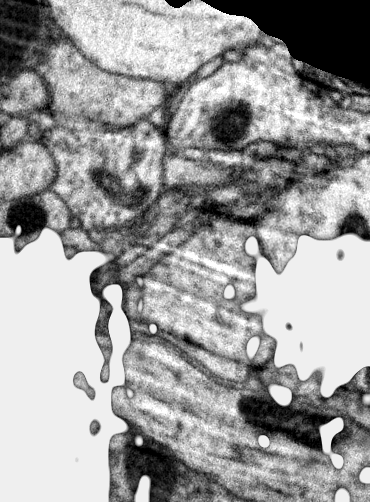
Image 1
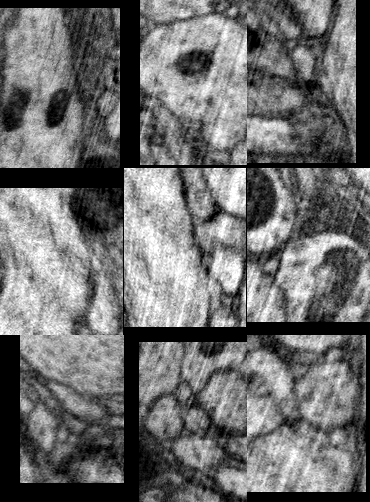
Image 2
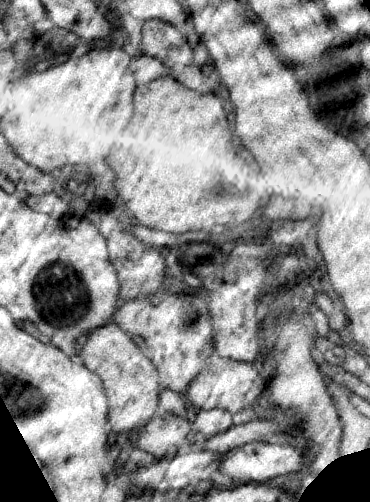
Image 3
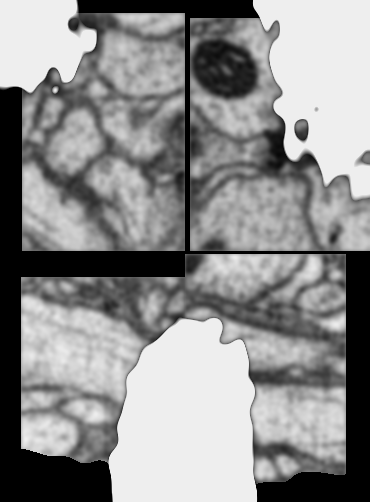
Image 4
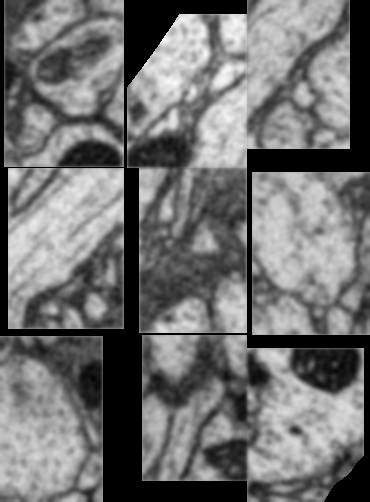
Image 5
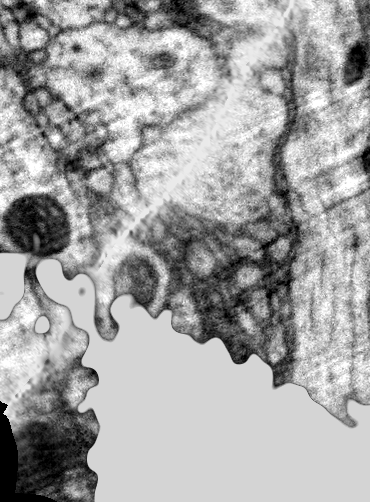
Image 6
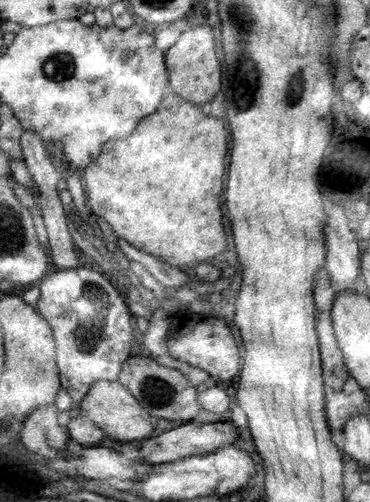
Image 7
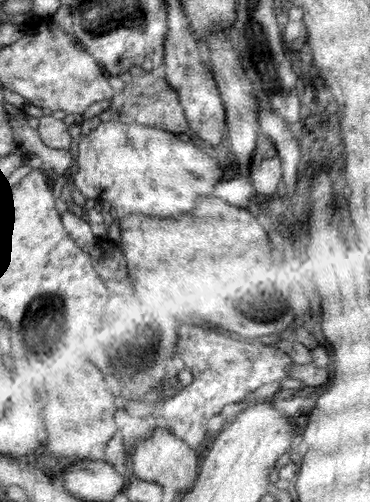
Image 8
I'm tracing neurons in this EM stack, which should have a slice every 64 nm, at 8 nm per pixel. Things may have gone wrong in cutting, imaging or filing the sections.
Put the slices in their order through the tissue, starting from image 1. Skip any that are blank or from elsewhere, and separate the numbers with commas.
1, 7, 2, 6, 5, 3, 4, 8

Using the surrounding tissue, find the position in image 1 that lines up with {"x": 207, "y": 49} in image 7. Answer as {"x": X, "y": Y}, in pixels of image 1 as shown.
{"x": 304, "y": 392}

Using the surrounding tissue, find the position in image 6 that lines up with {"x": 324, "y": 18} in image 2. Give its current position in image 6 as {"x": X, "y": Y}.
{"x": 282, "y": 344}

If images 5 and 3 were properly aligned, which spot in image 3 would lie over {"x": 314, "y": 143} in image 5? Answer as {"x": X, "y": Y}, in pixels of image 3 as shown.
{"x": 142, "y": 63}

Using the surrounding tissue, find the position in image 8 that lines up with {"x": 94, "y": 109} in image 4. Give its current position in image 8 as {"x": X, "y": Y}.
{"x": 136, "y": 454}

